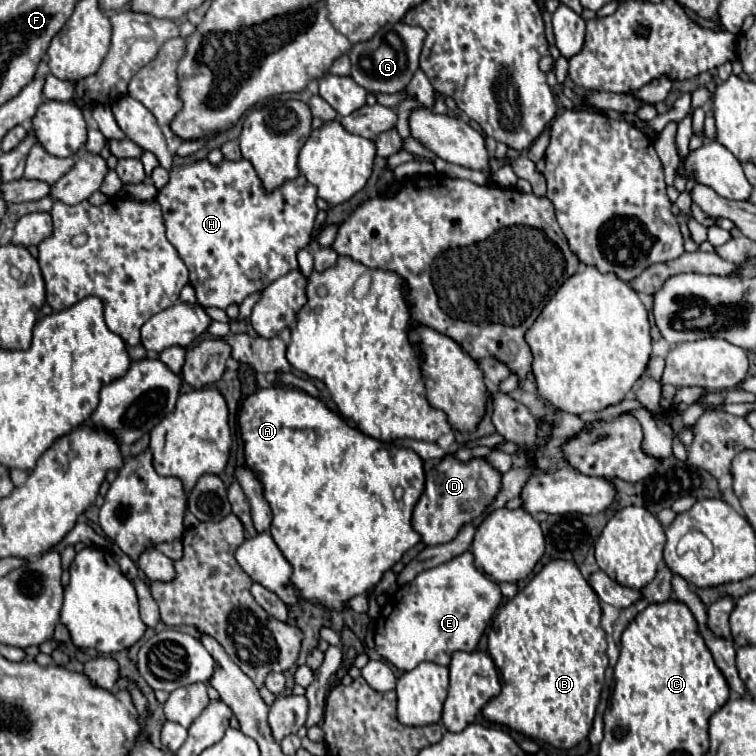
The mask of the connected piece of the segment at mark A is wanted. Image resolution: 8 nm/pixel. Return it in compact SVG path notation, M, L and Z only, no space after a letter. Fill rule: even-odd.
M273 385L273 387L267 387L267 389L259 389L255 393L251 393L243 405L241 405L241 413L239 413L239 429L241 429L241 439L245 443L245 463L247 467L257 475L257 479L261 481L263 485L263 495L273 511L273 523L271 523L271 535L277 543L277 547L281 549L281 553L285 555L285 559L291 563L293 567L293 575L291 575L291 581L293 585L301 591L301 595L307 599L307 601L317 601L321 603L325 609L345 609L345 603L355 597L355 595L361 595L361 593L367 593L369 589L373 589L379 579L383 577L383 573L387 569L391 569L399 559L401 555L413 547L415 543L419 543L419 533L415 533L415 529L411 527L411 513L413 513L413 507L417 503L417 499L421 497L423 489L425 489L425 471L423 471L423 459L413 451L413 449L407 449L407 447L395 447L391 443L385 443L385 441L377 441L373 437L367 437L363 435L361 431L349 427L343 417L339 417L339 413L335 413L333 409L329 409L321 399L305 393L305 391L299 391L299 389L289 389L289 387L283 387L283 385ZM401 485L405 489L401 501L397 503L397 499L393 497L393 489Z

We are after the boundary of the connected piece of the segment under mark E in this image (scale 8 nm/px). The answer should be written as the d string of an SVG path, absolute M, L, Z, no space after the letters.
M465 551L459 557L453 557L451 561L443 563L439 567L419 573L411 583L399 587L395 591L395 595L391 597L391 603L387 599L387 603L381 607L381 613L376 620L375 650L385 661L389 661L391 665L395 665L401 671L411 671L423 661L449 665L451 655L455 651L475 651L477 649L477 643L479 643L487 623L491 621L493 613L497 611L501 599L503 599L503 595L501 595L499 585L495 581L487 579L481 571L477 571L473 565L471 551Z

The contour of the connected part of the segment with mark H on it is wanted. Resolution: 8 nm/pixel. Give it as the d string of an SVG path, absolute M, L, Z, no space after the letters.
M245 159L223 161L219 167L213 167L209 161L173 167L169 183L157 195L167 227L167 239L189 269L189 281L195 287L197 303L201 307L219 309L227 309L231 303L239 305L247 295L263 291L275 279L297 269L297 251L307 247L317 215L315 199L317 189L303 175L283 183L273 193L265 193L253 165Z

